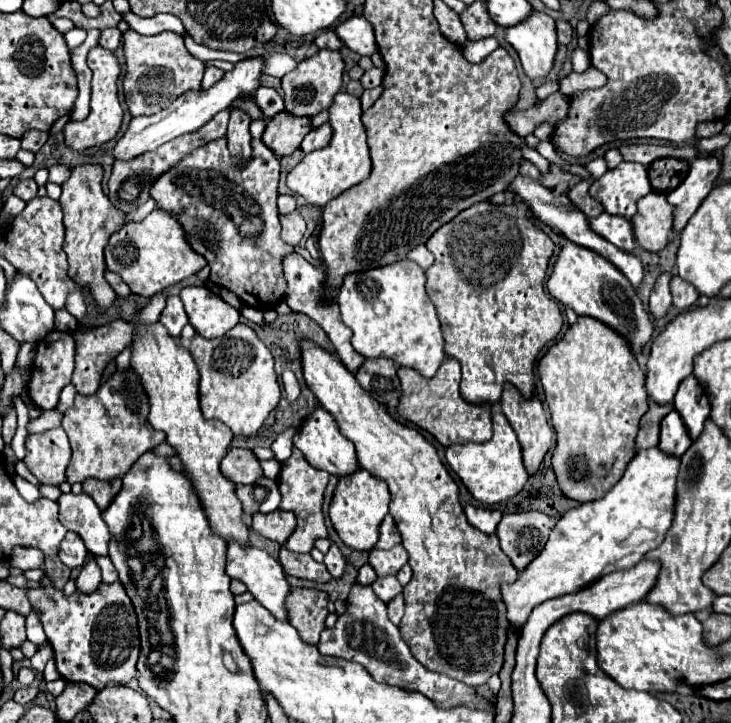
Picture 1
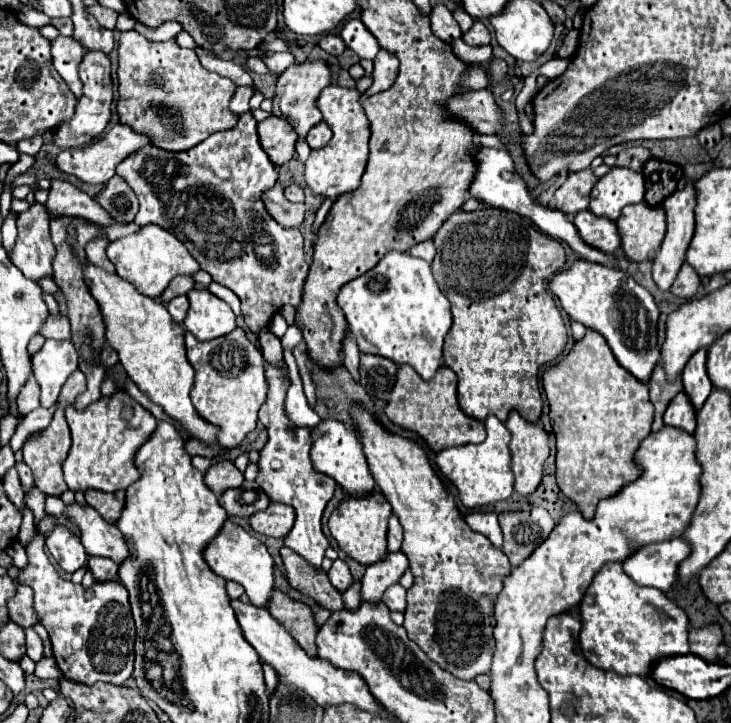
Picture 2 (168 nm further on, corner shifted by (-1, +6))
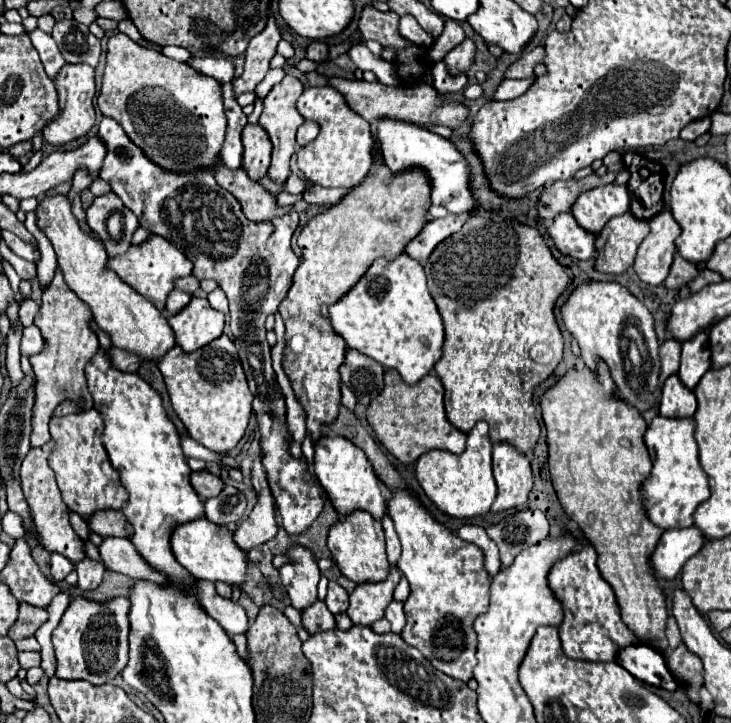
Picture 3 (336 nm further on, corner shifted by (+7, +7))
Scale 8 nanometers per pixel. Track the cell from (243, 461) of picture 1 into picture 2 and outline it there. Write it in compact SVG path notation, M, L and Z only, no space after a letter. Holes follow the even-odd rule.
M222 459L222 461L218 461L216 465L212 465L212 467L204 473L204 481L206 481L206 485L208 485L216 495L220 495L220 493L224 493L224 491L228 491L228 489L240 487L242 481L244 481L244 475L234 467L234 463Z

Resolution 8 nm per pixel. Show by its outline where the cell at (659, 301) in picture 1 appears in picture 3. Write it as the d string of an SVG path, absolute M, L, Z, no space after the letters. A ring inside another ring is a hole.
M664 210L650 218L650 234L640 244L634 270L642 282L660 286L672 266L676 254L676 238L682 234L682 226L674 220L670 210Z

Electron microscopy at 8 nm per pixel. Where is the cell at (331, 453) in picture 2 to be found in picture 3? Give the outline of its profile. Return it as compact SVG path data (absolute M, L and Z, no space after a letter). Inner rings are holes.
M322 434L314 442L314 472L340 516L346 516L354 510L368 510L372 516L376 516L376 520L382 520L386 512L386 498L378 486L380 480L376 478L376 472L366 454L350 440L344 436Z

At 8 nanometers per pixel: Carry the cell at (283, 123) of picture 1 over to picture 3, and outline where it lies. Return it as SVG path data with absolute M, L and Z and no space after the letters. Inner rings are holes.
M246 124L242 132L242 144L244 144L244 172L252 176L254 180L262 178L272 160L272 142L268 132L260 124Z

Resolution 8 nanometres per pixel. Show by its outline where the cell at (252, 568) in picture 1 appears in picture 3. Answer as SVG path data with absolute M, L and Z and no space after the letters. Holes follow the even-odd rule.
M208 518L192 520L192 524L180 524L172 536L172 552L176 560L196 578L210 582L226 582L230 586L240 586L248 572L248 554L234 542L234 532L226 526L218 526Z

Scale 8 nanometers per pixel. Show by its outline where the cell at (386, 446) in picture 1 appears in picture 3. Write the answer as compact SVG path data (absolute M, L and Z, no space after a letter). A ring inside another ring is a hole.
M390 488L386 504L402 544L402 556L396 566L410 582L410 596L404 602L406 626L402 638L418 648L436 670L468 682L478 664L478 634L472 622L462 620L476 618L488 610L492 576L484 566L484 552L476 544L460 540L448 526L438 522L410 490Z

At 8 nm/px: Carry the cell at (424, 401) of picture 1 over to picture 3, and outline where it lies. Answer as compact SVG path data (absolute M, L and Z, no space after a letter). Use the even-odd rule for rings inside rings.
M386 370L384 390L370 402L366 420L388 452L404 464L414 464L428 450L450 450L460 454L466 448L466 432L454 428L446 418L444 386L436 374L426 374L418 384L410 386L396 370Z

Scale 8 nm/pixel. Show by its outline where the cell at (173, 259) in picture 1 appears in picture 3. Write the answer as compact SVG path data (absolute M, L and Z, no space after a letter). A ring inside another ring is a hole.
M152 234L142 244L132 244L124 254L108 258L106 268L114 270L126 284L130 284L138 294L150 300L158 310L164 310L166 296L174 288L174 278L192 274L192 262L176 246L172 246L168 240L156 234Z

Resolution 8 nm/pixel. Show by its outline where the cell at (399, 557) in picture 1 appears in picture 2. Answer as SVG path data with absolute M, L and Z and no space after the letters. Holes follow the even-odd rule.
M402 551L388 553L388 557L380 563L374 563L366 569L366 575L362 577L362 589L360 589L360 601L362 603L382 603L384 589L388 585L394 585L400 581L404 571L408 569L408 559Z

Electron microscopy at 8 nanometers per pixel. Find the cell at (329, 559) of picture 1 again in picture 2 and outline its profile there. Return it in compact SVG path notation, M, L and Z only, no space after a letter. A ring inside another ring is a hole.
M336 559L336 561L332 563L332 569L330 569L328 577L330 577L330 583L332 583L340 593L344 593L344 591L354 583L348 565L346 565L342 559Z

